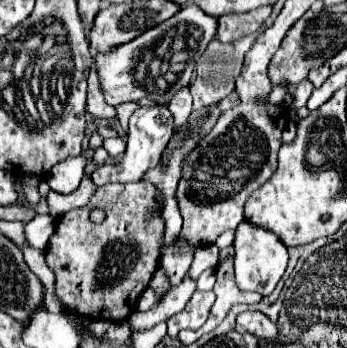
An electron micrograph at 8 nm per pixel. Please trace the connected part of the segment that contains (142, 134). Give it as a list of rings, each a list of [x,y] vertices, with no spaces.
[[[139,107],[129,119],[129,139],[123,159],[117,165],[99,165],[91,173],[91,181],[95,185],[101,183],[135,183],[145,177],[145,173],[161,161],[163,149],[167,147],[173,135],[173,115],[165,107]]]

